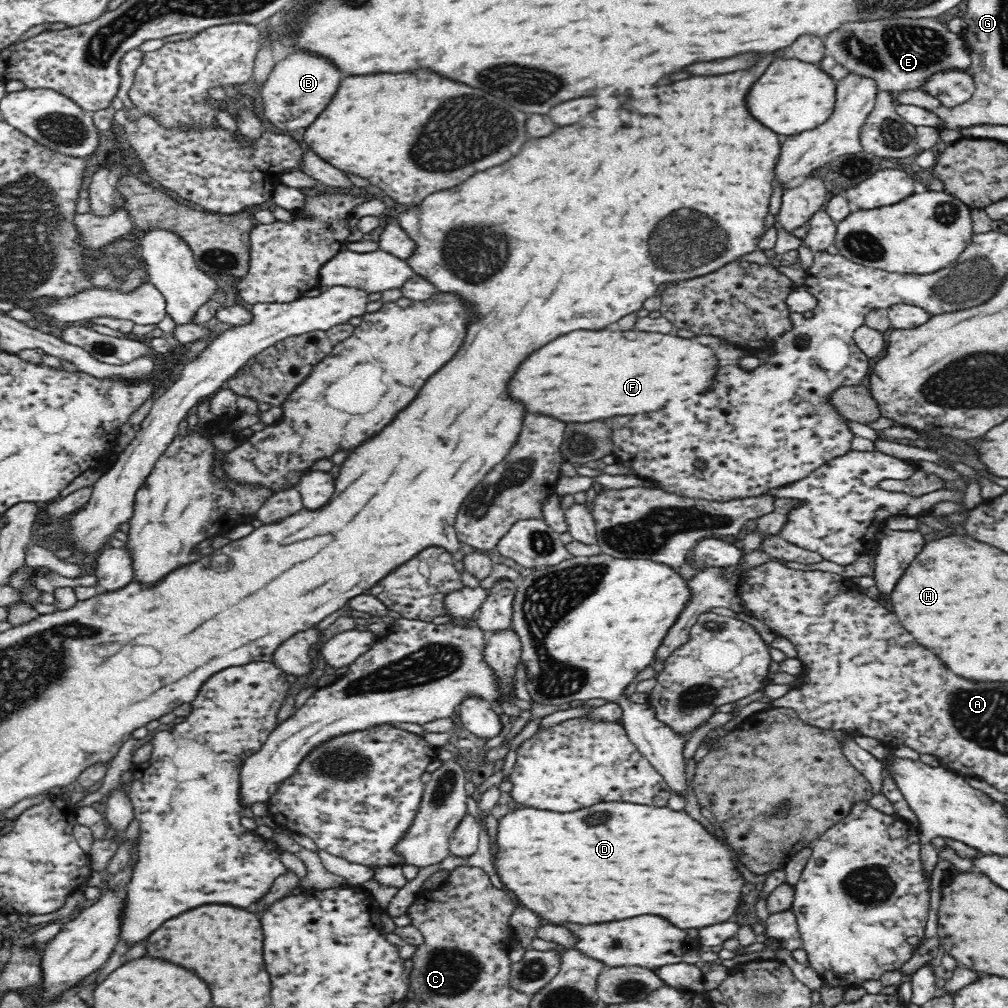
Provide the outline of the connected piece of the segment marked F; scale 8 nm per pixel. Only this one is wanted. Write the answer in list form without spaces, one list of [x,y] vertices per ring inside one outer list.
[[[570,332],[546,348],[540,348],[514,376],[514,396],[526,400],[528,412],[550,412],[562,422],[590,422],[610,416],[628,416],[654,412],[666,406],[672,398],[692,394],[704,394],[713,387],[718,372],[718,356],[712,348],[702,346],[696,338],[680,338],[660,332]]]

